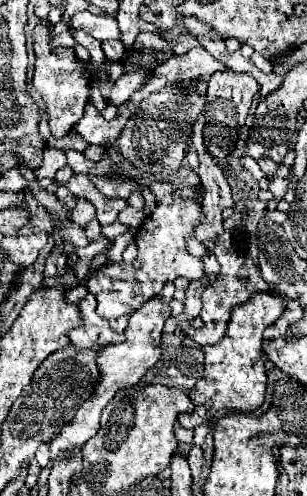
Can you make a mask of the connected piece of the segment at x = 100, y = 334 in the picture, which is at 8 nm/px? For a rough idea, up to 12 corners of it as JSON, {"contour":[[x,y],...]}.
{"contour":[[88,292],[78,302],[84,326],[68,332],[76,350],[120,344]]}

